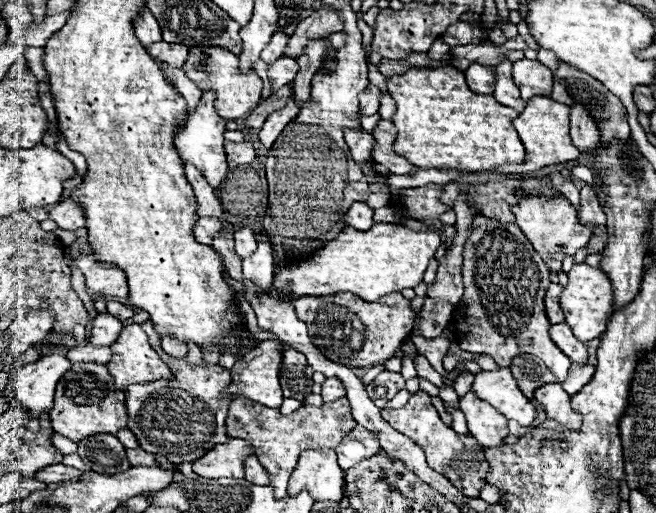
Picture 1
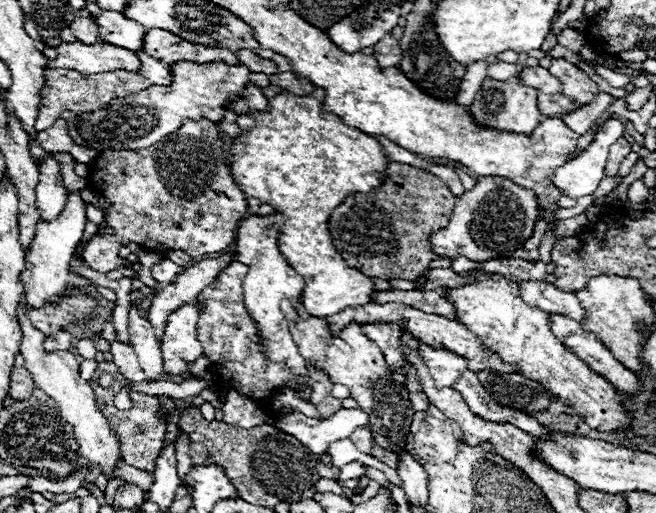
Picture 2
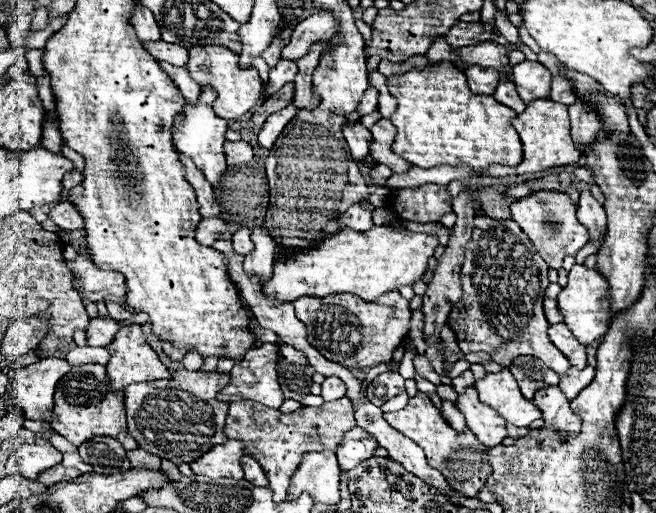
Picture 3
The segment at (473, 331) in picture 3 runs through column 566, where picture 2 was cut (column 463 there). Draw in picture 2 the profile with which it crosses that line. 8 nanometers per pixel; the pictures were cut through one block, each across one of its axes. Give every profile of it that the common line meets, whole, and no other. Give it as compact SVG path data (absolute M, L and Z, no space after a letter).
M424 346L420 348L420 356L428 366L428 372L434 378L436 386L452 386L452 382L460 378L460 372L466 370L466 360L446 350L432 350Z

